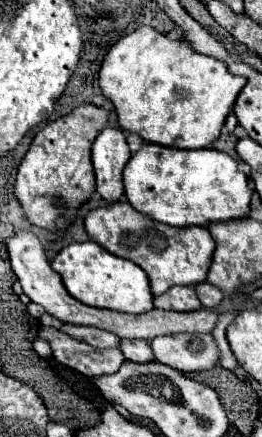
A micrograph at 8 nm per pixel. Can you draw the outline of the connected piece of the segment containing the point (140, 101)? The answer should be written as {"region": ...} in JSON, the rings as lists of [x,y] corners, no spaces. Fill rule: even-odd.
{"region":[[[139,26],[133,34],[121,38],[103,58],[99,70],[101,92],[113,102],[117,122],[123,130],[139,134],[145,142],[163,144],[171,148],[207,148],[221,134],[227,114],[241,92],[245,78],[233,76],[227,66],[211,56],[195,54],[183,40],[169,40],[165,34],[155,32],[151,26]]]}

